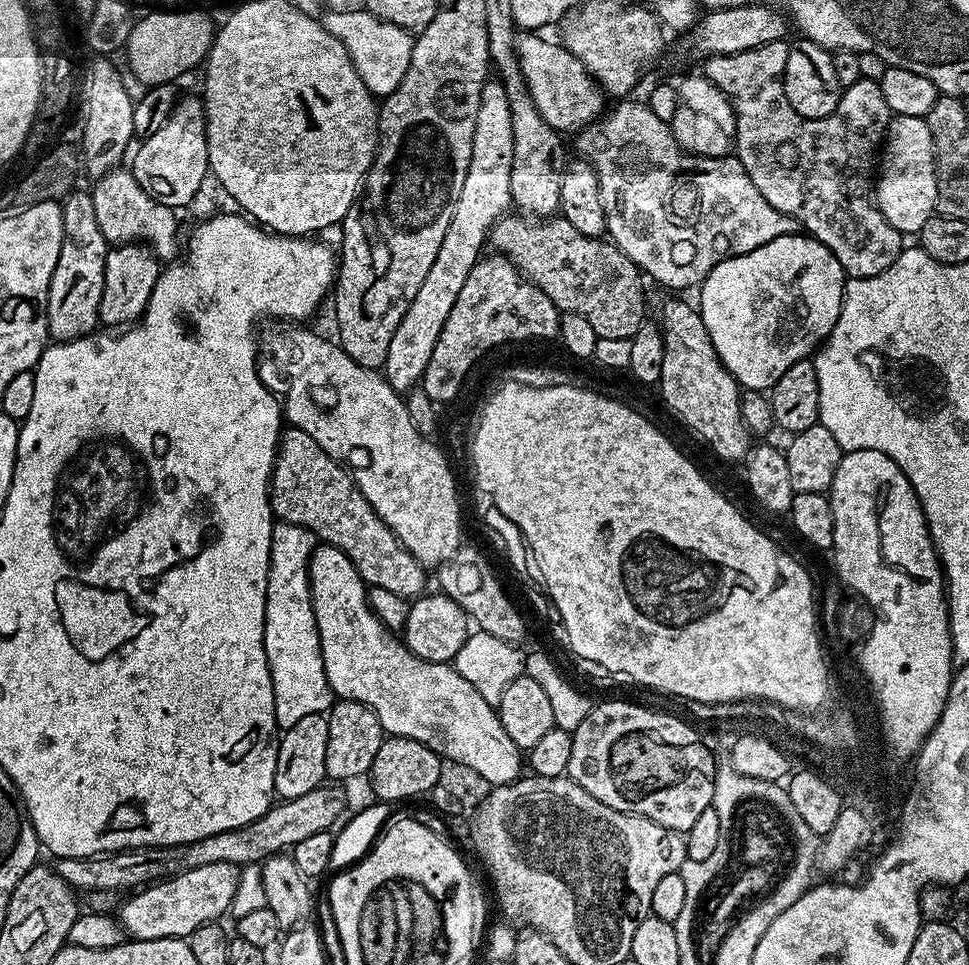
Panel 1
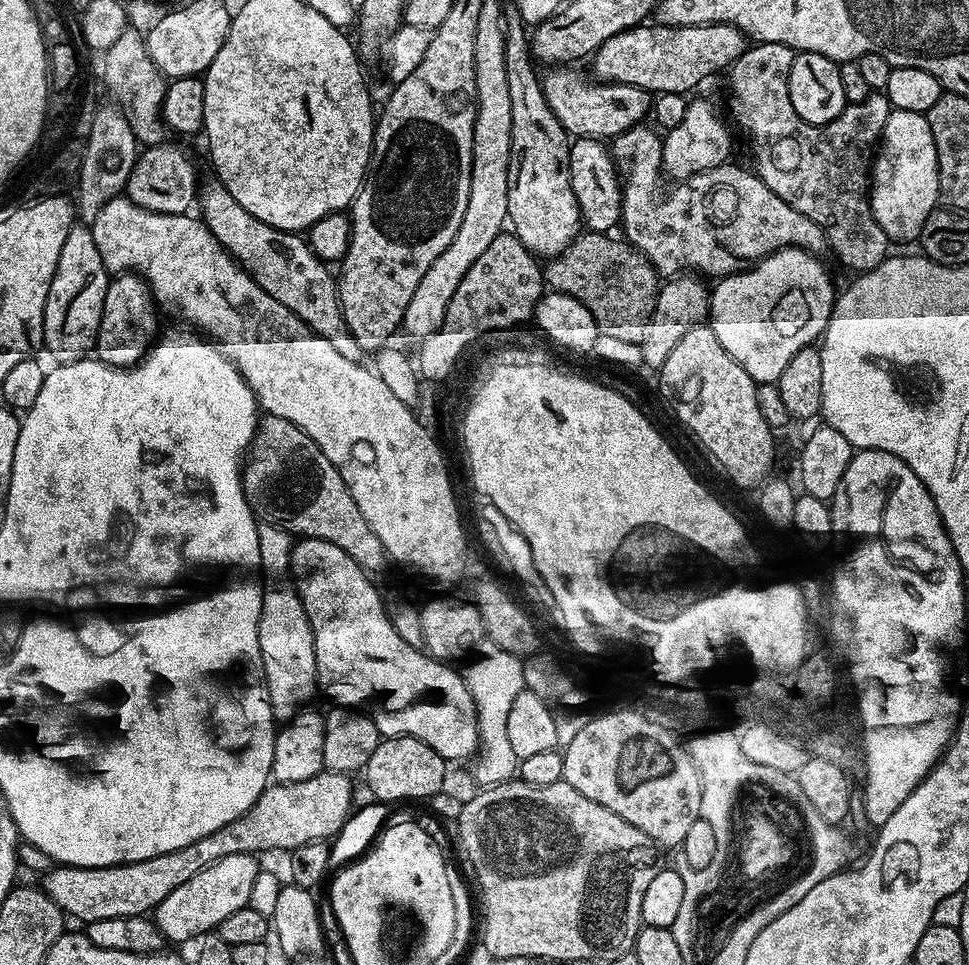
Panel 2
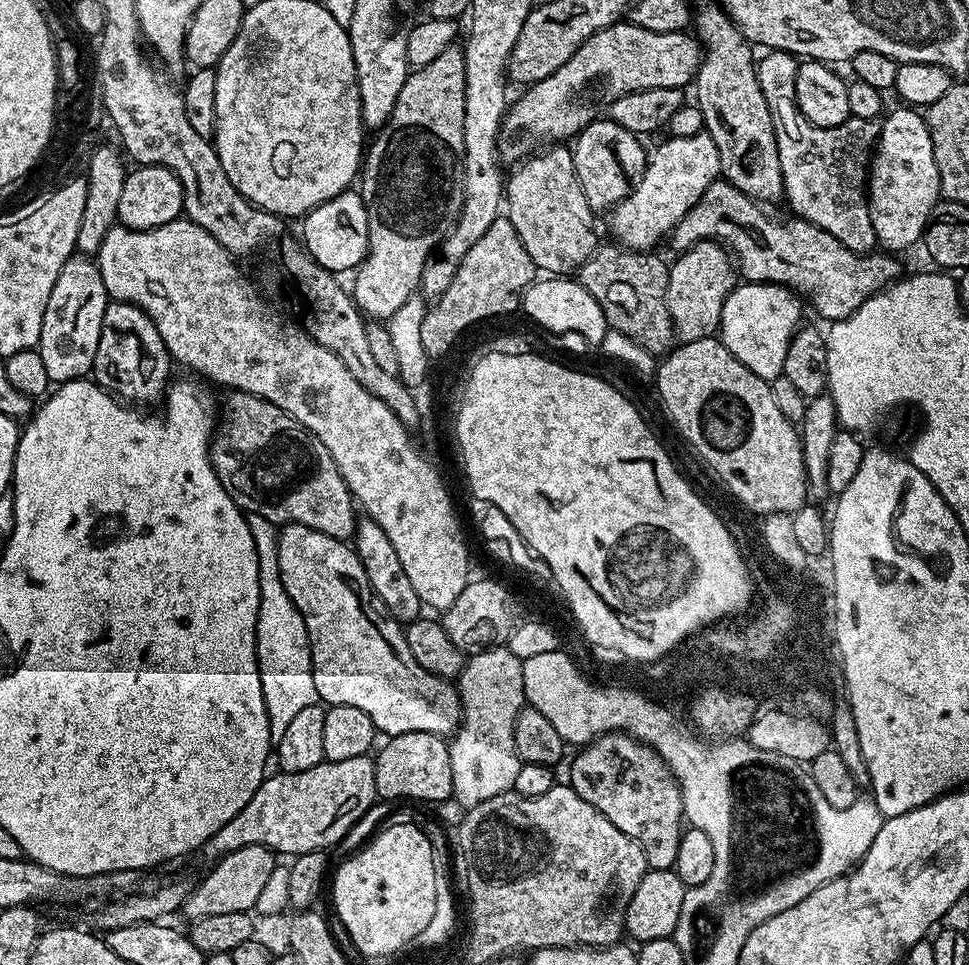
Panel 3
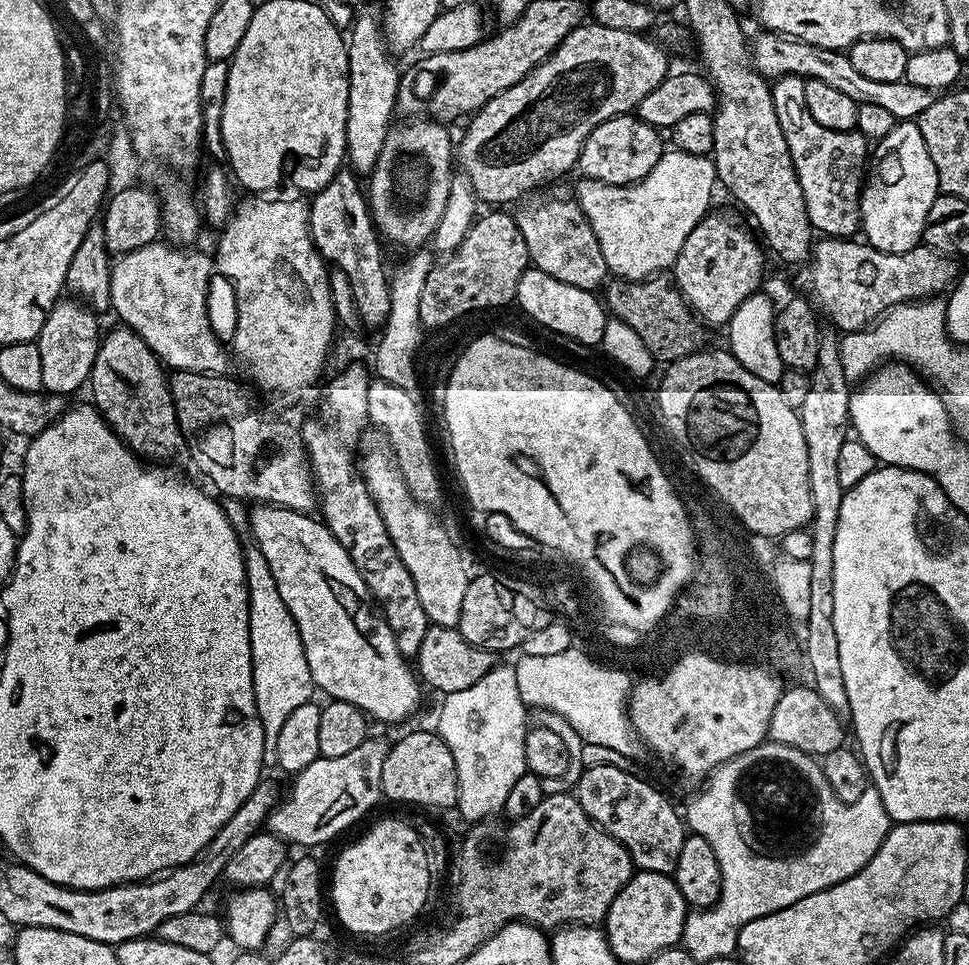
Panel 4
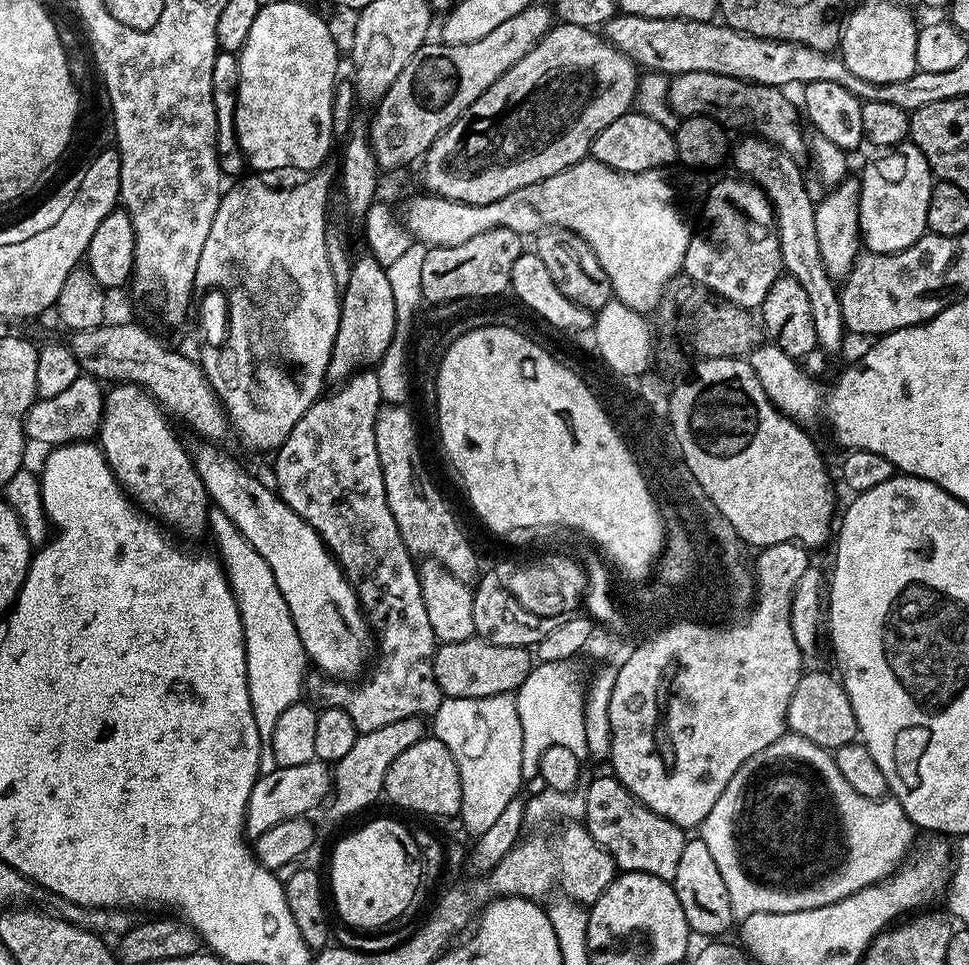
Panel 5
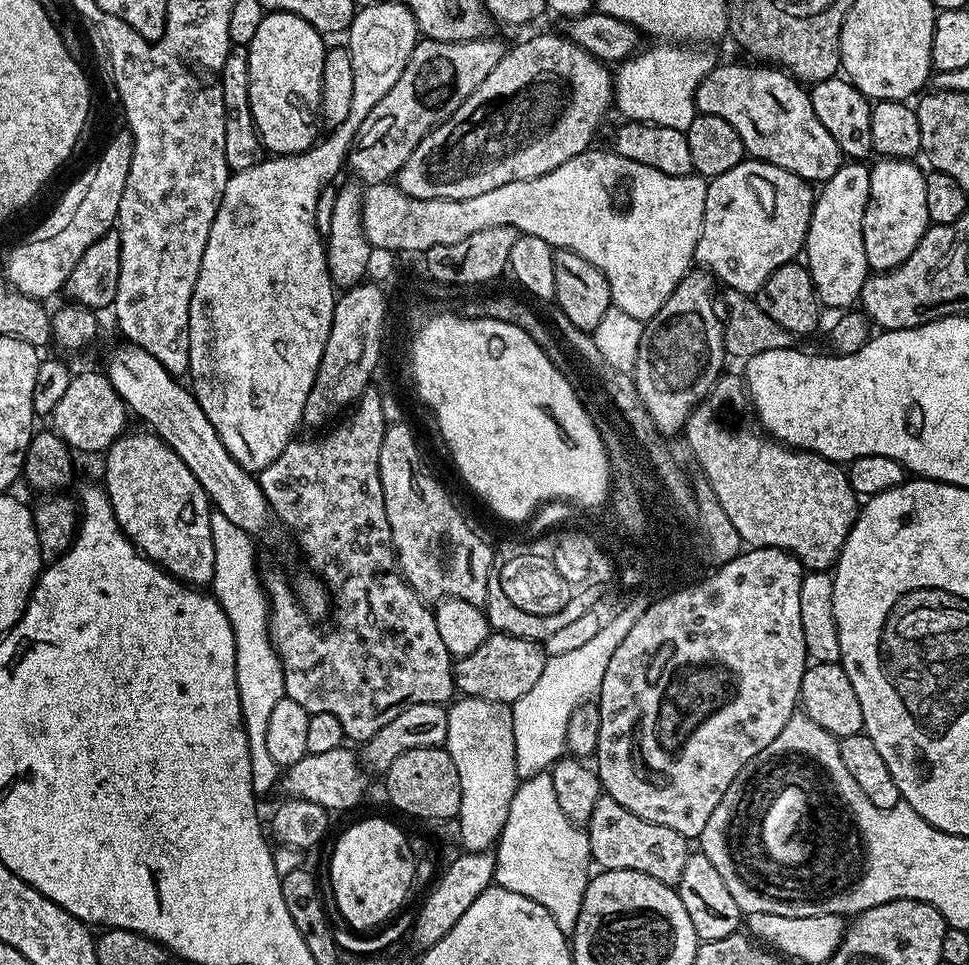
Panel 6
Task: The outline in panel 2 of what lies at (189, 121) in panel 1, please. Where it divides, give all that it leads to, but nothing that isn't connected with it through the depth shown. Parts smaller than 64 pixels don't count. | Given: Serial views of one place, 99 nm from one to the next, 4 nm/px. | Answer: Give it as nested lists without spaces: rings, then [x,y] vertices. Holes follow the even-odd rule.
[[[165,142],[145,147],[136,157],[134,170],[130,170],[126,195],[146,210],[183,216],[198,200],[196,168],[191,158],[176,144]]]

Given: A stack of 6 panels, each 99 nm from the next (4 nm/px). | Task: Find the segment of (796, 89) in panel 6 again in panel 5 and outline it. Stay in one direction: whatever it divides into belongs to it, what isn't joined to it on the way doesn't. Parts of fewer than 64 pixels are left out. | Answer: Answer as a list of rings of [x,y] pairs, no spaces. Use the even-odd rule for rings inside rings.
[[[691,72],[673,76],[668,81],[668,102],[677,117],[709,116],[729,129],[748,128],[744,130],[751,130],[759,139],[768,141],[774,148],[781,148],[788,156],[800,158],[806,152],[806,136],[804,140],[804,132],[800,129],[801,113],[797,105],[796,108],[792,105],[788,94],[778,88],[709,72]]]

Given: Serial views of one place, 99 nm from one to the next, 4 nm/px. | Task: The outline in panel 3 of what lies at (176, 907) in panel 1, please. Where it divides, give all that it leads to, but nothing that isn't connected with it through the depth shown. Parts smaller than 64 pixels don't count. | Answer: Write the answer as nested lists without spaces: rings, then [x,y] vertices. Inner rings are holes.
[[[242,846],[242,850],[234,850],[221,860],[215,861],[212,868],[193,887],[189,896],[184,899],[183,915],[188,915],[189,921],[198,918],[210,918],[210,914],[238,914],[252,912],[262,895],[262,890],[269,881],[278,865],[277,853],[262,846]]]

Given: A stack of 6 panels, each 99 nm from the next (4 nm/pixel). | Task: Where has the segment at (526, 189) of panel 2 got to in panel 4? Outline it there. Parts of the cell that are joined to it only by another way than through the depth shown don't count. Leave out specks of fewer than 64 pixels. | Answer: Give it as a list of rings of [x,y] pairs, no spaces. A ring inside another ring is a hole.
[[[552,196],[517,211],[515,218],[516,225],[522,230],[522,238],[526,238],[528,258],[534,267],[550,274],[550,278],[558,278],[558,282],[566,282],[566,286],[578,286],[578,290],[586,294],[605,287],[610,273],[602,246],[598,246],[598,238],[575,199]]]

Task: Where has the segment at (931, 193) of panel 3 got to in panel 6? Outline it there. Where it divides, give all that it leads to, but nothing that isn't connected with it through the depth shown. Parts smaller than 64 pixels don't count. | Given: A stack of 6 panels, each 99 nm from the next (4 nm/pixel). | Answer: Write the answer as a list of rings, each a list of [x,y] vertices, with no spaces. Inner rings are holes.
[[[884,158],[876,163],[880,164],[873,163],[870,168],[870,199],[862,222],[862,242],[873,273],[889,272],[891,268],[906,262],[930,227],[925,173],[920,172],[916,162]]]

